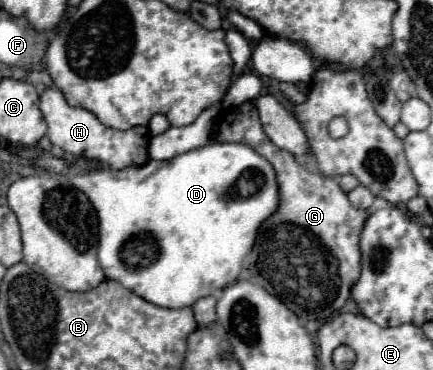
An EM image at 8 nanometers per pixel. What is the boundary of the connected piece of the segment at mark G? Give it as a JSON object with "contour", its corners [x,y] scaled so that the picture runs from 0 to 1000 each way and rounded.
{"contour":[[[557,278],[547,289],[515,295],[492,338],[492,376],[506,386],[557,386],[607,419],[635,457],[640,500],[644,500],[644,559],[640,570],[607,597],[598,614],[594,651],[584,678],[570,689],[566,716],[580,732],[580,759],[603,770],[617,792],[649,808],[681,851],[700,868],[714,862],[760,862],[783,846],[783,835],[806,808],[811,770],[829,754],[834,738],[834,684],[829,684],[829,619],[838,619],[838,597],[848,592],[848,570],[820,565],[801,522],[783,505],[783,495],[764,478],[741,478],[700,451],[677,414],[635,397],[621,370],[607,359],[594,289],[584,278]]]}

